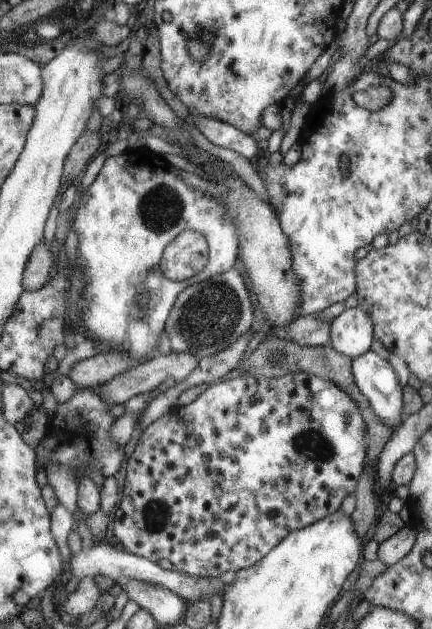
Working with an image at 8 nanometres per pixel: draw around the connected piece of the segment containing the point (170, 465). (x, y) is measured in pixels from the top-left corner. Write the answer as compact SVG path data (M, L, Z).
M308 372L287 373L279 378L262 376L240 376L215 384L208 384L206 389L191 403L172 409L161 415L146 429L142 430L134 451L126 460L126 473L122 497L114 511L112 533L109 540L119 549L130 554L149 559L168 559L173 569L196 578L218 577L224 571L237 572L252 566L264 558L270 550L291 531L300 530L314 522L333 514L342 499L354 491L356 477L363 471L364 461L364 422L360 417L357 403L334 382L320 379Z

